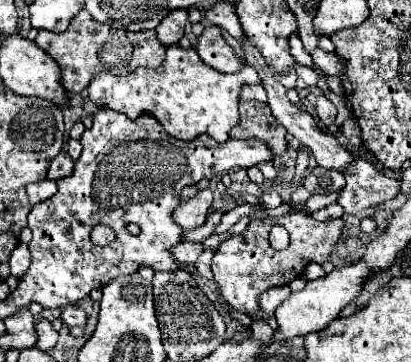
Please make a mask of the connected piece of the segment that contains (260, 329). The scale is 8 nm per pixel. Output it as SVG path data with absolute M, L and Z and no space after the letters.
M252 321L252 337L260 339L260 341L270 341L274 337L274 329L266 323L266 321Z

